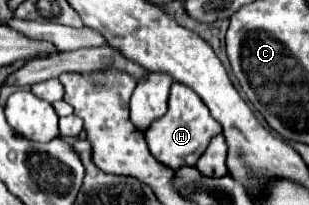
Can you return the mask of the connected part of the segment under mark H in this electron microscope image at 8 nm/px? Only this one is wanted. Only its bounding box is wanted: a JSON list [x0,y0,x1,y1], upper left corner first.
[144,82,222,170]

